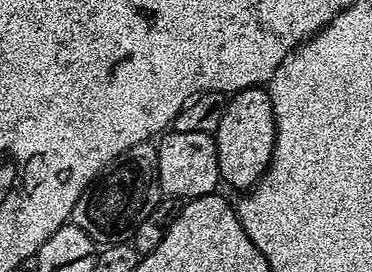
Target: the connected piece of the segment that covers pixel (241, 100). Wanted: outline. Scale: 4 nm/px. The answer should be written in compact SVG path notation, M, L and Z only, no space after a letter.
M264 86L231 93L227 102L222 122L218 122L218 130L214 134L220 179L225 185L233 184L239 190L251 190L267 170L274 150L274 106L270 102L268 89Z

